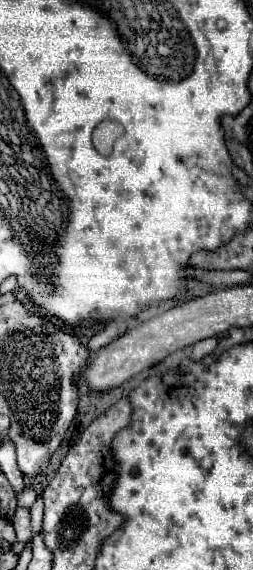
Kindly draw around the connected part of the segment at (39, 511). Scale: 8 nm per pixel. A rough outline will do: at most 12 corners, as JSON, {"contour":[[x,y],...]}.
{"contour":[[37,498],[31,508],[31,540],[41,530],[43,500]]}

